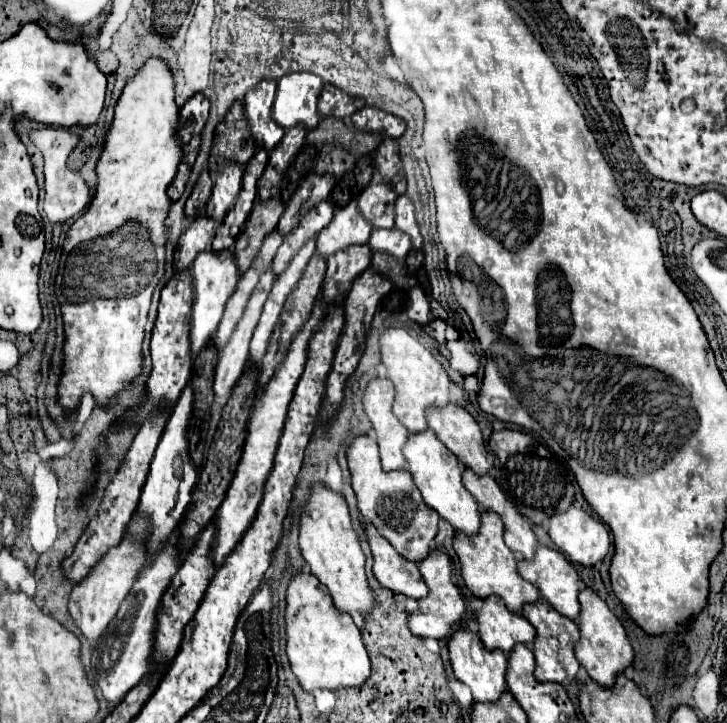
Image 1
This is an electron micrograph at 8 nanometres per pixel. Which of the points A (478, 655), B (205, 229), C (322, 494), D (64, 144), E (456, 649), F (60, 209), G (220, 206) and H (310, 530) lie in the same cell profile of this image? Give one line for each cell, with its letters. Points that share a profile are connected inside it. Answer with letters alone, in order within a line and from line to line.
A E
B
C H
D F
G

